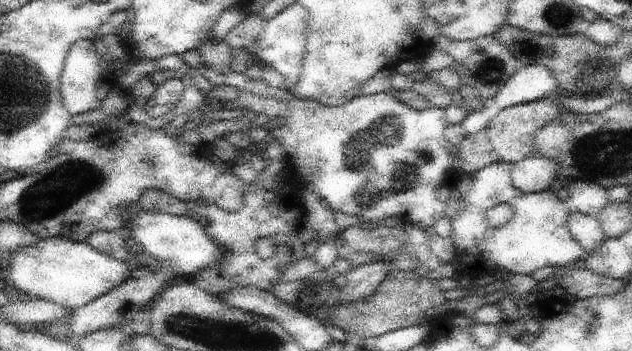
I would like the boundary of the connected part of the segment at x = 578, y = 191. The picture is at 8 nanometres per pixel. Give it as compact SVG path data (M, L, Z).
M571 180L568 190L570 195L564 202L568 212L596 217L610 203L608 190L597 181Z

